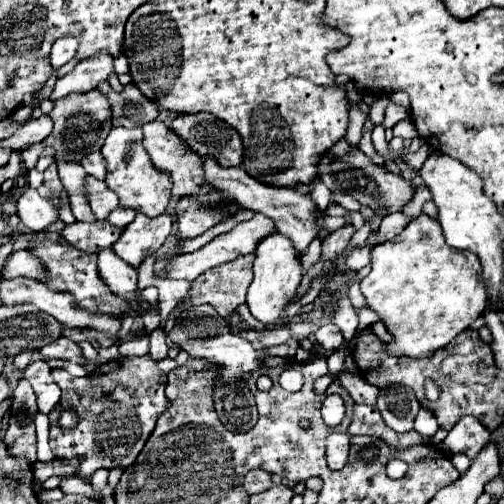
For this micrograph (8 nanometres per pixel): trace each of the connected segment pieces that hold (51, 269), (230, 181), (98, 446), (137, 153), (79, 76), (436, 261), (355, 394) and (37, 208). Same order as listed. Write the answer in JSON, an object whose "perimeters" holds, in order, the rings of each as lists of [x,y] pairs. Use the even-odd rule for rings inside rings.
{"perimeters":[[[[44,241],[44,243],[32,243],[30,251],[42,259],[46,271],[48,271],[48,281],[44,281],[50,289],[58,289],[58,291],[66,291],[72,293],[76,297],[78,307],[90,311],[90,313],[112,313],[112,315],[124,315],[128,311],[128,303],[110,293],[110,289],[106,287],[106,283],[100,279],[98,269],[96,269],[96,255],[88,255],[84,251],[74,249],[72,245],[60,245],[60,243],[52,243],[52,241]]],[[[204,157],[204,173],[206,173],[206,181],[210,185],[214,185],[222,193],[228,193],[230,197],[234,197],[234,201],[240,203],[244,209],[250,209],[254,213],[262,213],[262,215],[274,219],[276,229],[280,233],[284,233],[286,237],[290,237],[292,245],[296,247],[296,251],[300,255],[306,253],[308,245],[320,237],[320,231],[322,231],[322,225],[318,223],[320,209],[310,199],[308,193],[298,193],[296,189],[280,189],[280,187],[264,185],[264,183],[256,181],[254,177],[250,177],[242,167],[230,167],[230,169],[220,167],[212,157]]],[[[150,355],[118,357],[100,365],[86,377],[72,377],[64,369],[52,369],[54,383],[62,389],[58,405],[48,413],[50,417],[50,447],[60,459],[78,459],[78,475],[90,479],[96,469],[128,467],[134,463],[158,417],[168,409],[164,395],[166,375],[158,369]],[[72,409],[78,413],[78,425],[70,431],[60,429],[60,411]]],[[[114,127],[102,145],[102,157],[106,159],[106,165],[108,165],[108,175],[104,181],[106,181],[108,189],[112,189],[118,195],[122,207],[134,209],[148,217],[158,217],[166,211],[168,201],[172,197],[170,195],[172,179],[168,179],[166,173],[160,173],[152,165],[146,149],[142,145],[140,127],[136,127],[136,129]]],[[[96,53],[96,57],[88,57],[88,59],[80,61],[70,73],[60,77],[48,99],[56,101],[60,97],[66,97],[72,91],[84,93],[84,91],[96,89],[96,85],[100,81],[104,81],[112,71],[114,71],[112,55],[110,53]]],[[[418,215],[392,241],[376,245],[372,249],[372,271],[362,279],[360,289],[366,305],[378,313],[394,337],[386,351],[398,357],[424,359],[468,329],[486,307],[486,287],[480,269],[474,253],[450,249],[440,241],[438,221],[428,215]]],[[[342,371],[340,375],[340,381],[342,381],[342,387],[348,389],[350,397],[354,399],[354,403],[362,403],[362,405],[376,405],[376,397],[380,395],[380,389],[366,383],[364,377],[360,375],[352,375],[348,371]]],[[[28,187],[18,199],[16,215],[30,231],[42,231],[58,219],[58,209],[50,201],[42,199],[36,189]]]]}

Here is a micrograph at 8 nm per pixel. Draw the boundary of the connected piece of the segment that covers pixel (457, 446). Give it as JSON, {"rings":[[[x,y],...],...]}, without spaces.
{"rings":[[[462,417],[444,439],[444,445],[450,449],[450,453],[465,453],[470,460],[474,460],[488,441],[490,431],[476,421],[476,417]]]}

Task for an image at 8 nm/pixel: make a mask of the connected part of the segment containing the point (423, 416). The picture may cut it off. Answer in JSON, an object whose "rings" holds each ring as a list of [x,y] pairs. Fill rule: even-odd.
{"rings":[[[420,409],[418,417],[416,417],[416,421],[414,421],[414,431],[418,431],[420,435],[432,439],[438,429],[440,429],[440,427],[438,427],[436,417],[432,417],[432,413],[430,413],[428,409]]]}

